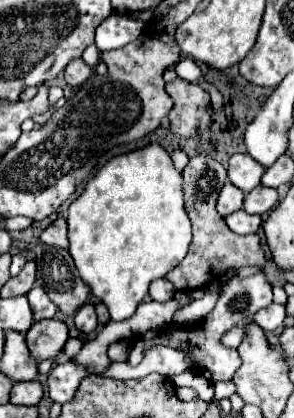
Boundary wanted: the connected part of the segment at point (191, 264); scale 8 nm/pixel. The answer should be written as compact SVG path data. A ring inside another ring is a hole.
M192 157L182 173L182 187L184 187L184 201L186 201L186 213L192 221L192 243L188 255L182 259L180 265L176 265L166 277L178 291L192 291L202 289L216 279L220 279L230 269L240 269L246 265L264 265L264 251L260 245L260 237L256 233L252 235L236 235L228 229L222 215L216 211L216 199L226 183L226 169L214 161L212 157Z

